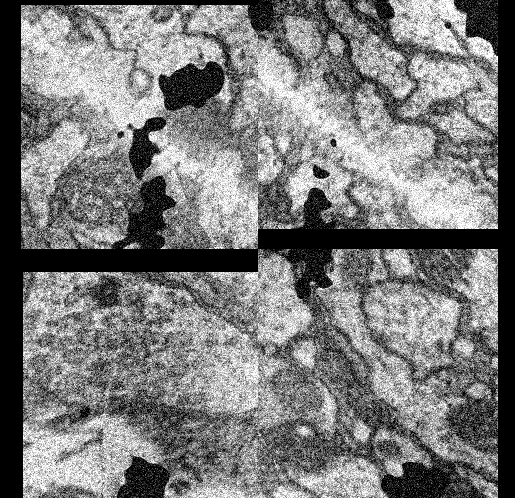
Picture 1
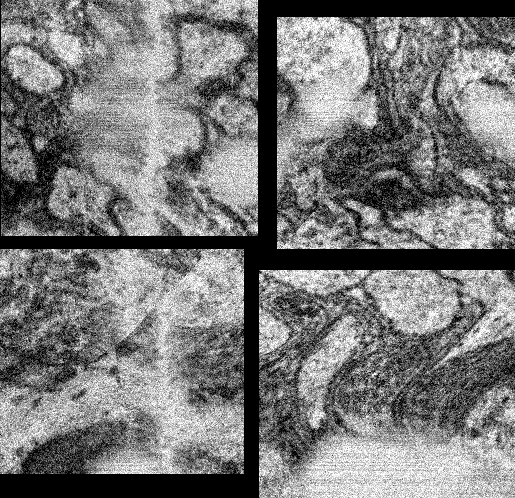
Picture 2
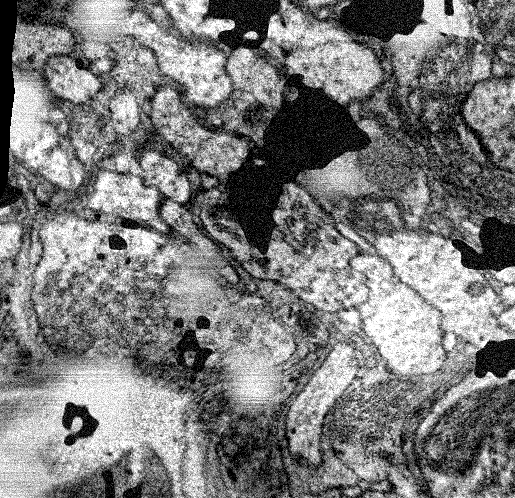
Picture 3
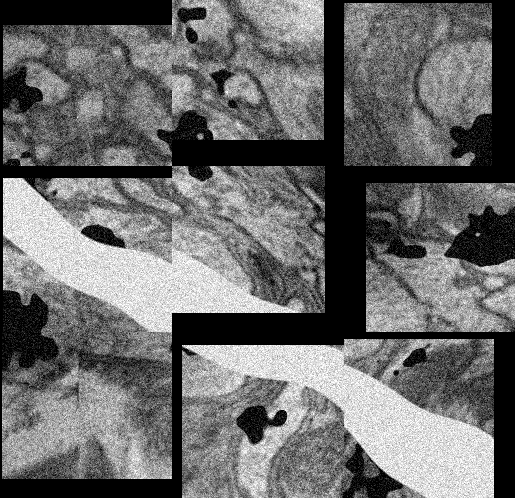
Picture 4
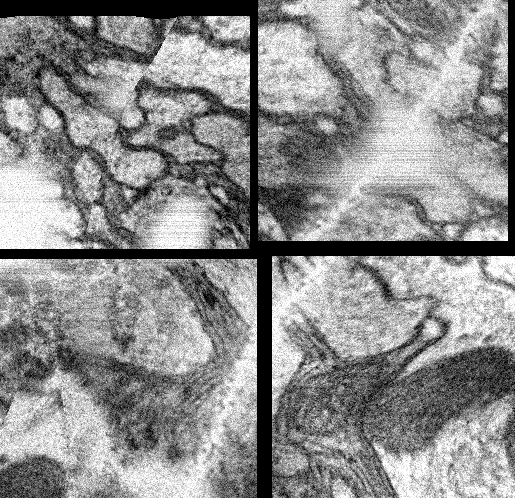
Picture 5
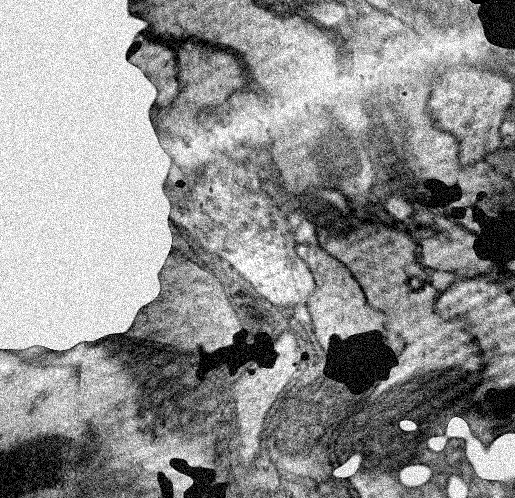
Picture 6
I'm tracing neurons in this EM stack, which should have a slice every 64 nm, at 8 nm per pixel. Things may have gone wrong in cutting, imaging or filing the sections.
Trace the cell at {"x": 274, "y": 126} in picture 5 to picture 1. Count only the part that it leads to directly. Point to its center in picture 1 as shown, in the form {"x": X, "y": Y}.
{"x": 272, "y": 391}

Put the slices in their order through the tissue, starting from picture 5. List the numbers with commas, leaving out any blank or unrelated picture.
5, 1, 6, 2, 4, 3

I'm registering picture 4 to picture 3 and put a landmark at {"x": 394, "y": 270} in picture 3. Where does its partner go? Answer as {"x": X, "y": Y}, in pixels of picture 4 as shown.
{"x": 385, "y": 269}

